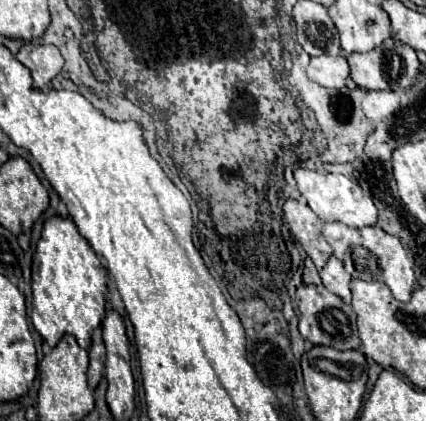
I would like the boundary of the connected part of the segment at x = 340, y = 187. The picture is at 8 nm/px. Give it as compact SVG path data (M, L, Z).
M297 168L293 172L299 192L305 196L309 208L323 220L323 222L343 222L349 228L363 228L373 226L377 222L377 208L373 200L357 186L357 182L351 182L343 174L329 174L329 172L315 172L309 168Z

